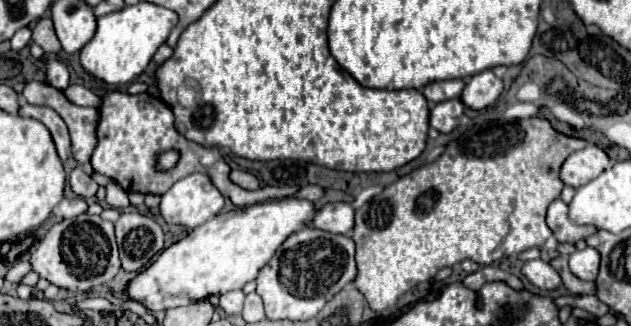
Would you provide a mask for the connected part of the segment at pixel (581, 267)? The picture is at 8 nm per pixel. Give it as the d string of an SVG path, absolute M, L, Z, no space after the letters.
M586 246L584 250L576 250L568 258L570 270L580 278L580 280L596 280L598 276L598 266L600 266L600 254Z

